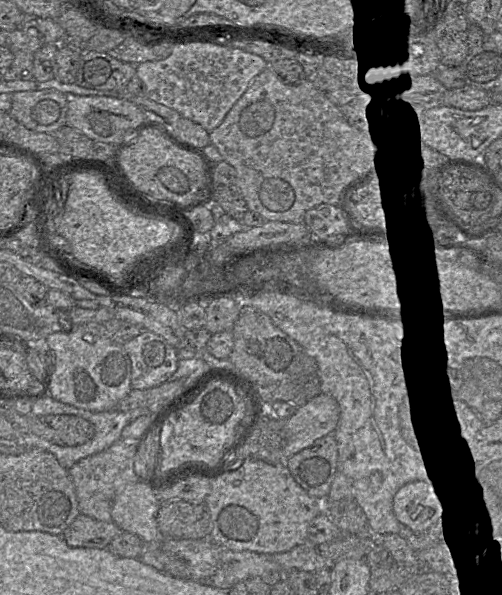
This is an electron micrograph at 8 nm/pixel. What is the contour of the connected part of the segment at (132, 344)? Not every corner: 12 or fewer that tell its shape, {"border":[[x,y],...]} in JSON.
{"border":[[149,330],[123,344],[132,389],[166,382],[178,350]]}

